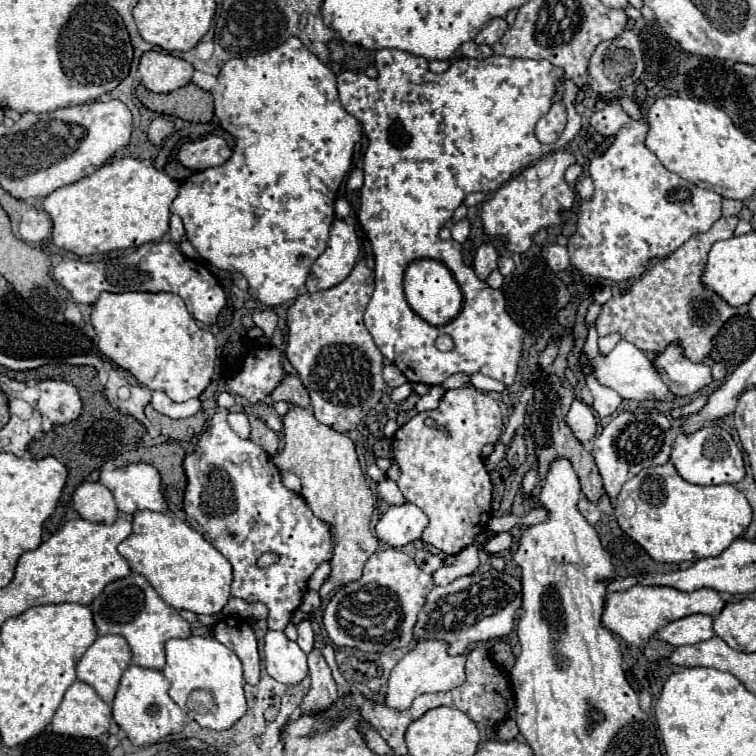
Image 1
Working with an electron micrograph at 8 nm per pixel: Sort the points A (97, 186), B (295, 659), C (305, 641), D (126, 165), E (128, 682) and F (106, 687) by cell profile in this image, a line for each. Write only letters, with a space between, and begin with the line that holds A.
A D
B
C
E
F

